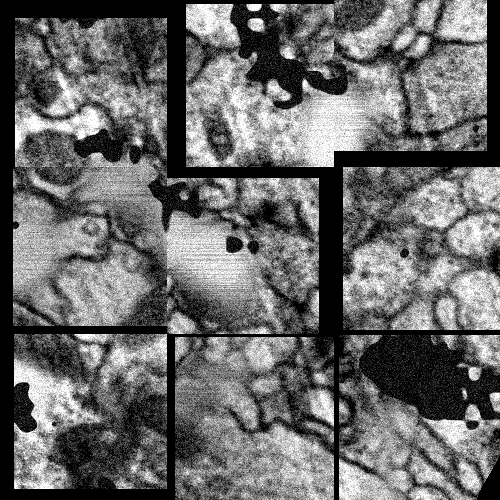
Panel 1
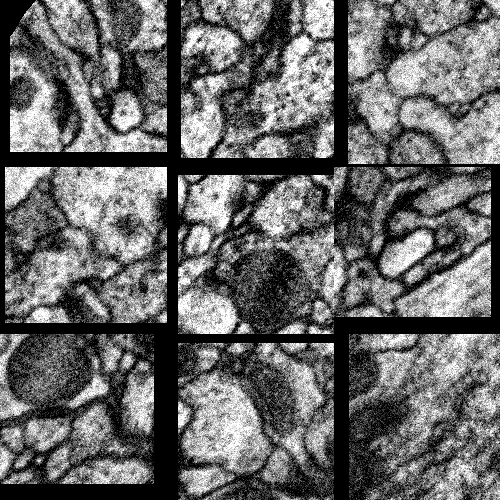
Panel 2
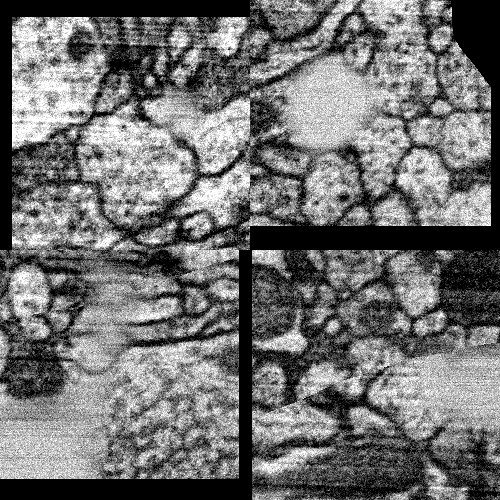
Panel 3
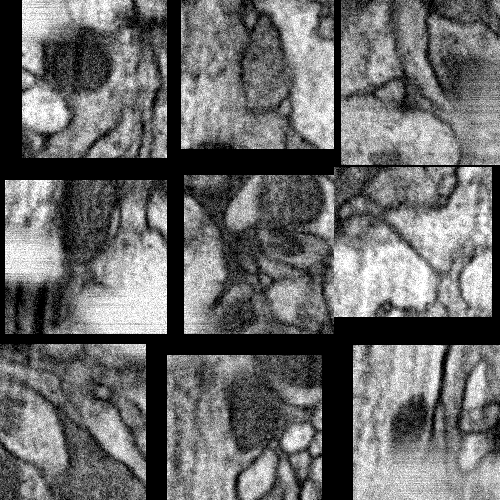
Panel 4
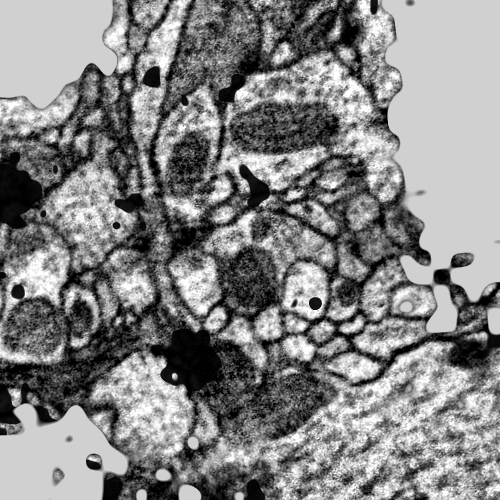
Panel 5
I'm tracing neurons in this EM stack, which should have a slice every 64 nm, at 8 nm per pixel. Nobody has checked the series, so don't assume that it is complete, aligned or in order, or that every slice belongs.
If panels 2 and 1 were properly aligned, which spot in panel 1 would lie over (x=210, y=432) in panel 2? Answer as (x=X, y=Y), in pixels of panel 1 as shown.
(x=86, y=282)

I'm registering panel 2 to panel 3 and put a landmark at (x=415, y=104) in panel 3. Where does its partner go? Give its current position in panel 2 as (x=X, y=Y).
(x=390, y=52)

